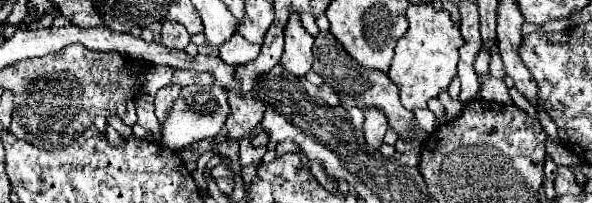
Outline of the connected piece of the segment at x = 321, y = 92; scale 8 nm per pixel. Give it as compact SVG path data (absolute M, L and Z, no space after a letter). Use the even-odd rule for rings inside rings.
M301 77L299 79L301 83L303 83L303 87L307 89L307 93L311 95L311 97L317 97L317 99L323 99L325 103L329 103L329 105L337 105L339 103L339 97L333 93L333 89L329 87L329 85L321 85L321 87L315 87L315 85L311 85L305 77Z

